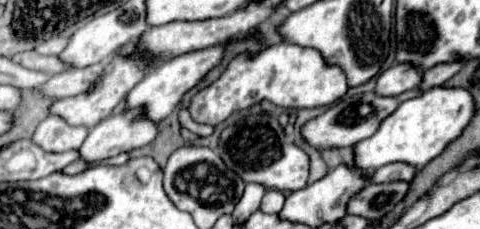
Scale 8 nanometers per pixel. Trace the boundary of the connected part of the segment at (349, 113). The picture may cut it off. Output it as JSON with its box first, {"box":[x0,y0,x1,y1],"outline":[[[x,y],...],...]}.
{"box":[302,92,398,150],"outline":[[[366,92],[366,94],[356,94],[350,98],[342,98],[338,102],[334,102],[324,114],[308,120],[302,126],[302,138],[318,148],[318,150],[332,150],[332,148],[344,148],[344,146],[352,146],[368,136],[372,136],[372,132],[376,132],[376,128],[380,126],[380,120],[384,120],[386,116],[390,116],[394,110],[398,108],[398,100],[396,98],[384,98],[384,96],[376,96],[374,92]]]}

